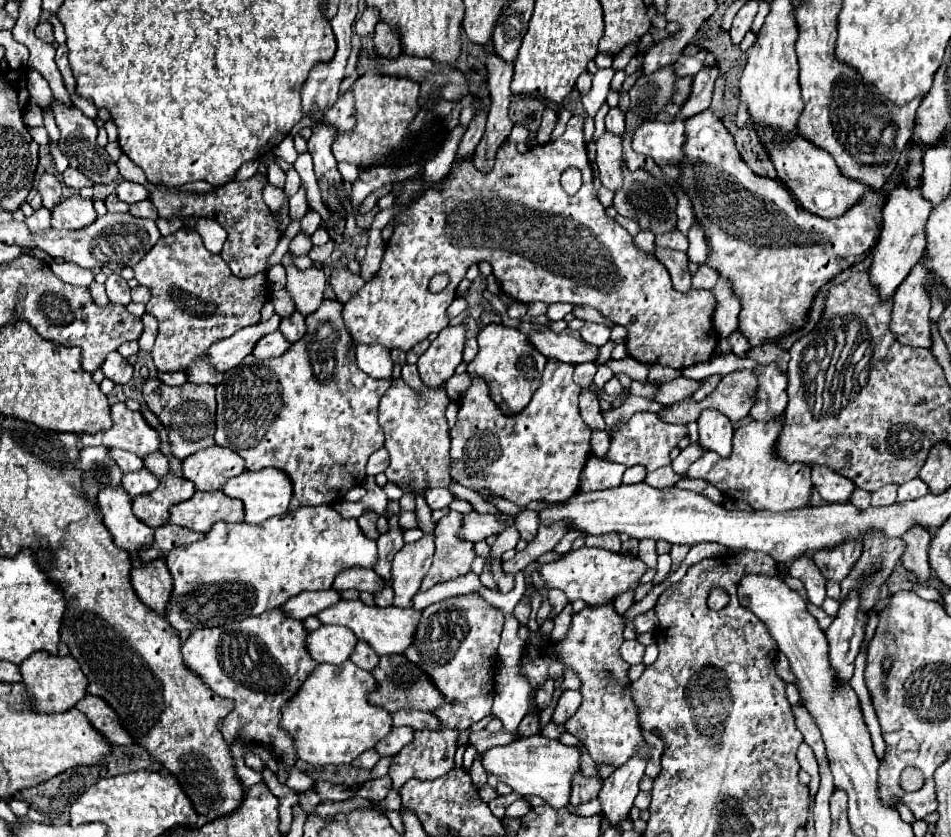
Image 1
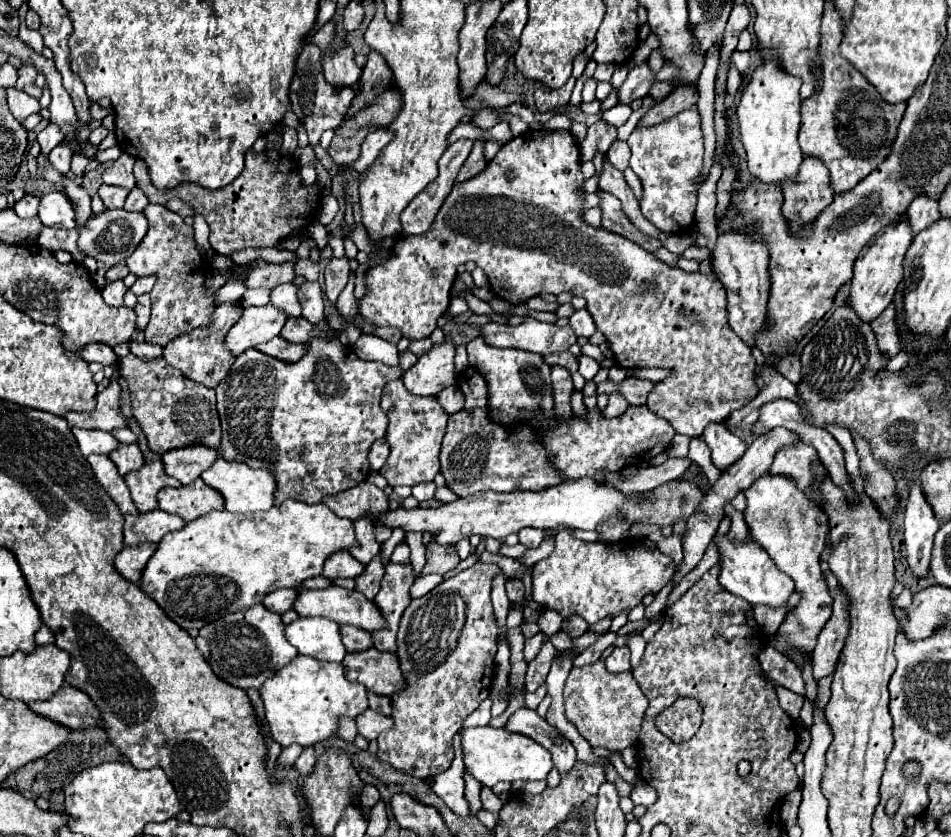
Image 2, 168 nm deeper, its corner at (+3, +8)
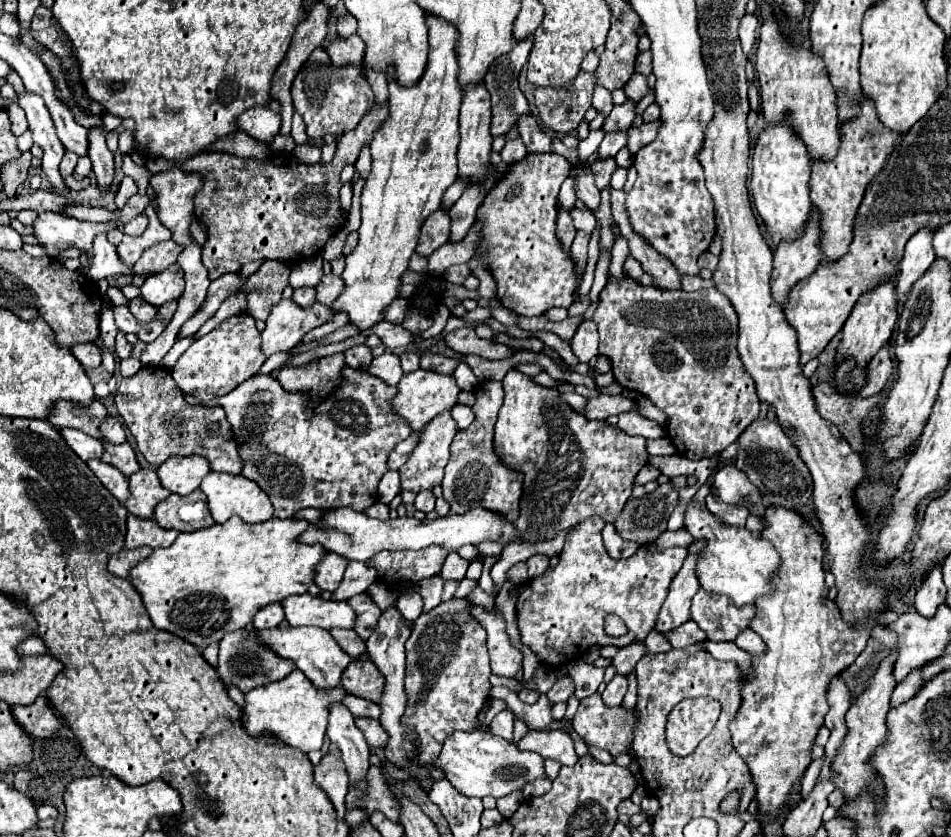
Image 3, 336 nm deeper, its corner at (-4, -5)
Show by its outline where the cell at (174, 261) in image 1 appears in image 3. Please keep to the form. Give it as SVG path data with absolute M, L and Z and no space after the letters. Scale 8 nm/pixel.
M167 240L167 242L159 242L157 246L149 248L141 258L139 262L133 266L135 274L157 274L161 270L167 270L169 266L175 264L177 256L181 252L181 246L177 246L173 240Z

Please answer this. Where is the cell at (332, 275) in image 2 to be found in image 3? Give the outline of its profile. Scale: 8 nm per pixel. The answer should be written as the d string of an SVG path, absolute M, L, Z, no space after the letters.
M335 274L323 276L315 290L317 290L317 300L325 306L331 306L331 302L335 302L335 298L339 298L339 294L343 292L343 278Z

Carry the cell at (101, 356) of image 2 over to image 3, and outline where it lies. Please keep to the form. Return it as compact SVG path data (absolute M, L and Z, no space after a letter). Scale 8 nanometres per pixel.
M77 344L71 348L73 356L85 366L85 368L99 368L101 366L101 350L97 344Z

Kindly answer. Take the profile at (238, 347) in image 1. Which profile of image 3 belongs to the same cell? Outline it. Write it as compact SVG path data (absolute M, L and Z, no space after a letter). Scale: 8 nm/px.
M281 300L281 302L271 310L271 314L267 316L265 330L261 332L261 350L263 350L263 354L265 354L267 358L269 358L271 354L275 354L275 352L291 350L291 348L295 348L295 346L301 342L301 338L303 338L309 330L313 330L315 326L321 326L321 324L325 324L325 322L329 322L329 320L333 320L333 312L331 312L327 306L319 304L319 302L315 302L311 308L301 308L301 306L297 306L293 300Z

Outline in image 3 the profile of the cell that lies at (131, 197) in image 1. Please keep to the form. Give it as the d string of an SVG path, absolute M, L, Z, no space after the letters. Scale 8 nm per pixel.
M125 176L121 180L121 184L119 184L119 190L115 192L115 204L123 206L133 194L137 194L137 184L135 184L135 180L131 176Z

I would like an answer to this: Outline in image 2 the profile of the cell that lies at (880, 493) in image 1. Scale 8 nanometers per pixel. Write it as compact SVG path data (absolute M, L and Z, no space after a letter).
M836 593L834 595L834 613L832 613L828 625L824 625L824 629L818 637L818 645L812 653L814 681L820 681L820 679L832 675L846 637L848 637L848 601L842 593Z

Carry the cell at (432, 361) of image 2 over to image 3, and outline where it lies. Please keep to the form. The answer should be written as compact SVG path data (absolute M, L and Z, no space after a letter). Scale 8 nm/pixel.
M421 368L403 376L403 382L399 382L399 394L393 398L393 410L399 416L403 416L413 430L421 430L437 414L441 414L443 410L451 410L457 404L459 394L461 390L453 374L439 374L439 372Z

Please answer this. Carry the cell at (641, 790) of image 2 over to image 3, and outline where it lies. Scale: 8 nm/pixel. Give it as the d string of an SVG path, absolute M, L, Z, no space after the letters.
M647 794L647 796L643 798L643 802L641 802L641 810L643 810L645 814L649 814L649 816L655 816L655 814L659 812L659 808L661 808L661 804L659 804L659 800L657 800L653 794Z

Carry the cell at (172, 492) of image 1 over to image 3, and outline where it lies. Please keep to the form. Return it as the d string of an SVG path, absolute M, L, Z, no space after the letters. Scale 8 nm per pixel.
M155 470L135 472L129 478L129 490L131 490L131 496L125 502L125 508L129 510L129 514L137 518L153 518L155 506L171 494L161 486Z

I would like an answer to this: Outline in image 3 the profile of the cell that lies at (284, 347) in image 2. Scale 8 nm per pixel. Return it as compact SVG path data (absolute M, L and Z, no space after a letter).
M343 354L323 356L303 366L283 366L277 372L277 380L289 392L309 392L315 400L327 396L341 380L341 368L345 366Z

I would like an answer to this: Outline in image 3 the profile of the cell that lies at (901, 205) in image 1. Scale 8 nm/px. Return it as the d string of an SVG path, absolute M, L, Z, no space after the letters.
M893 274L889 280L881 280L873 290L869 290L869 294L863 294L857 304L851 310L851 316L847 318L845 326L843 326L843 340L837 348L839 354L843 356L853 356L857 360L859 366L867 364L875 352L889 342L893 328L897 324L897 292L895 292L895 282L897 282L897 274Z

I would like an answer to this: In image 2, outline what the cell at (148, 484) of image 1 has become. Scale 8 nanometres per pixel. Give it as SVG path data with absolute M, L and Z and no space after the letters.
M120 443L118 449L114 449L108 457L116 463L120 475L126 475L132 469L138 469L144 463L144 457L142 457L142 453L140 453L136 443L130 443L130 445Z

